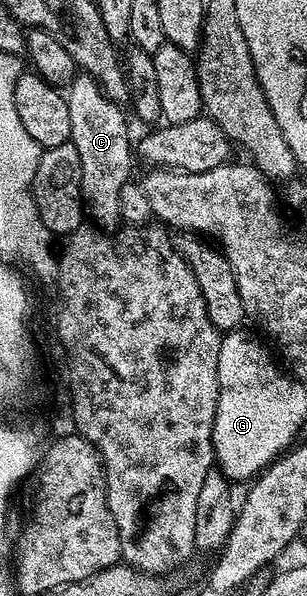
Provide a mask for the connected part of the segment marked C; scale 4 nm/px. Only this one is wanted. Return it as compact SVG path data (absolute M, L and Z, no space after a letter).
M87 73L77 74L76 80L72 83L71 87L67 88L66 98L68 100L68 108L70 109L70 133L72 134L71 143L74 145L74 149L78 149L78 158L82 160L82 189L84 190L84 198L86 200L87 206L101 219L102 222L108 223L116 214L122 211L119 201L119 190L122 189L124 183L129 182L130 175L128 175L128 170L132 167L132 155L134 159L134 151L128 148L128 123L124 120L124 115L122 112L121 104L113 103L112 100L108 99L104 95L104 91L100 88L99 83L96 82L93 76Z

